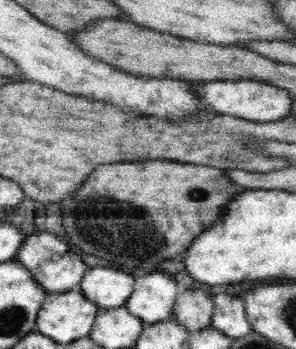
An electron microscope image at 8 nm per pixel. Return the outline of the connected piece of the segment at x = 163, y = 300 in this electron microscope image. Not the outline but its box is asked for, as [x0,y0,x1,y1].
[124,272,179,323]

